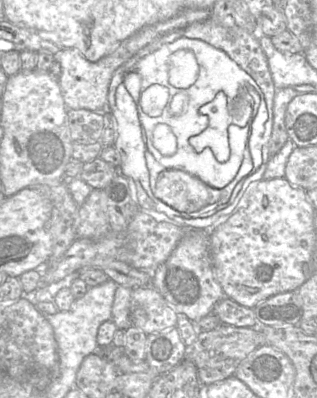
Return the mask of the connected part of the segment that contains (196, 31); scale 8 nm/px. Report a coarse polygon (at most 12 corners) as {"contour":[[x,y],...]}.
{"contour":[[210,18],[163,35],[139,50],[143,58],[186,37],[223,50],[260,88],[273,113],[276,88],[259,34]]}

